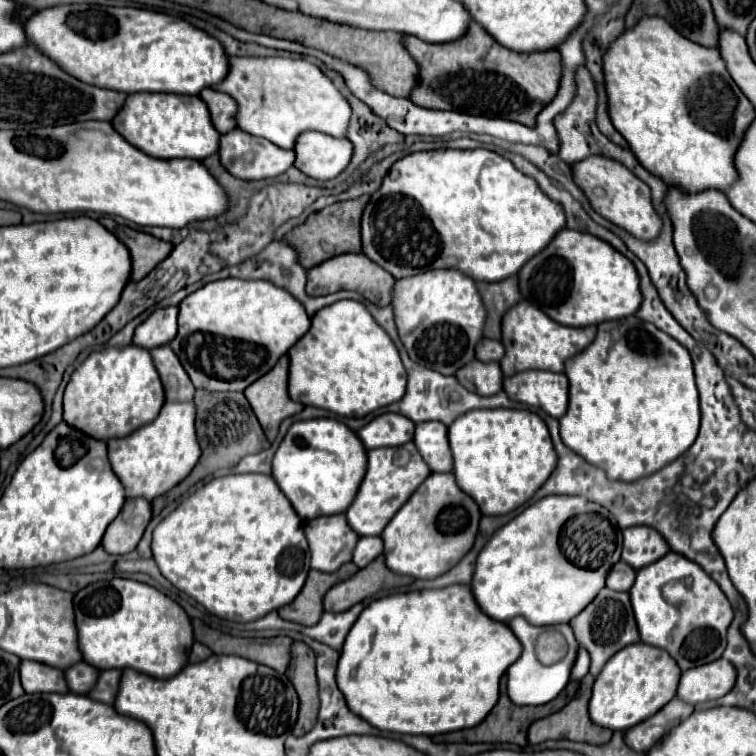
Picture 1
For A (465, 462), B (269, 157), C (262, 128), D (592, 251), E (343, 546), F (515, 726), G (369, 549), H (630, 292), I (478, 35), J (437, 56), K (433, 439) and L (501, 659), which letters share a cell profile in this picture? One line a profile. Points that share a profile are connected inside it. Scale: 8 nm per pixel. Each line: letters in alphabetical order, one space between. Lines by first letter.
A
B
C
D H
E
F
G
I J
K
L

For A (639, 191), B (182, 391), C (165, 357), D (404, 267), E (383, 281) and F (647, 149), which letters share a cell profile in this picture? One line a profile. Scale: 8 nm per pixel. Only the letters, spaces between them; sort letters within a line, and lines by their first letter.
A
B C
D
E
F

